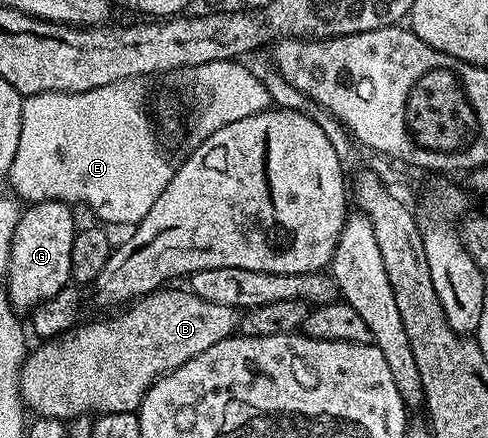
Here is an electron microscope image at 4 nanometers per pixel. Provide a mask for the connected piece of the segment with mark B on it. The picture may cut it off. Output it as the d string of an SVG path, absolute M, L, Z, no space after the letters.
M160 289L158 291L152 291L150 295L136 298L122 313L112 314L115 315L112 319L103 319L100 323L85 324L86 322L84 322L82 325L76 326L70 333L64 334L54 341L40 342L38 344L40 347L37 348L36 351L34 348L34 350L28 354L27 358L23 361L23 367L19 370L19 395L23 398L24 408L26 408L28 412L35 411L31 413L45 419L61 419L64 421L71 421L74 415L83 415L86 411L95 411L94 413L138 412L145 393L153 386L159 376L165 375L168 371L177 369L181 365L185 365L185 361L197 357L197 353L205 353L205 349L217 345L217 341L230 339L232 335L238 332L241 315L236 308L230 307L229 305L213 305L209 301L201 301L201 297L197 297L190 289L183 289L183 291L167 290L168 289Z

